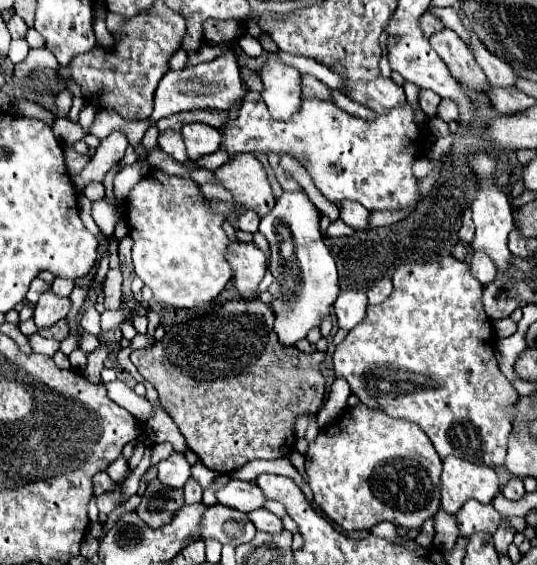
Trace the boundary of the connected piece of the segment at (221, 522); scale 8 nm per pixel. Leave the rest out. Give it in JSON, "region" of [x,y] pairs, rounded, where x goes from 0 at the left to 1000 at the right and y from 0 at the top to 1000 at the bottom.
{"region":[[[415,892],[393,896],[374,924],[376,954],[400,952],[412,963],[430,963],[430,966],[464,959],[475,949],[475,942],[479,935],[471,931],[460,910],[441,906]]]}

